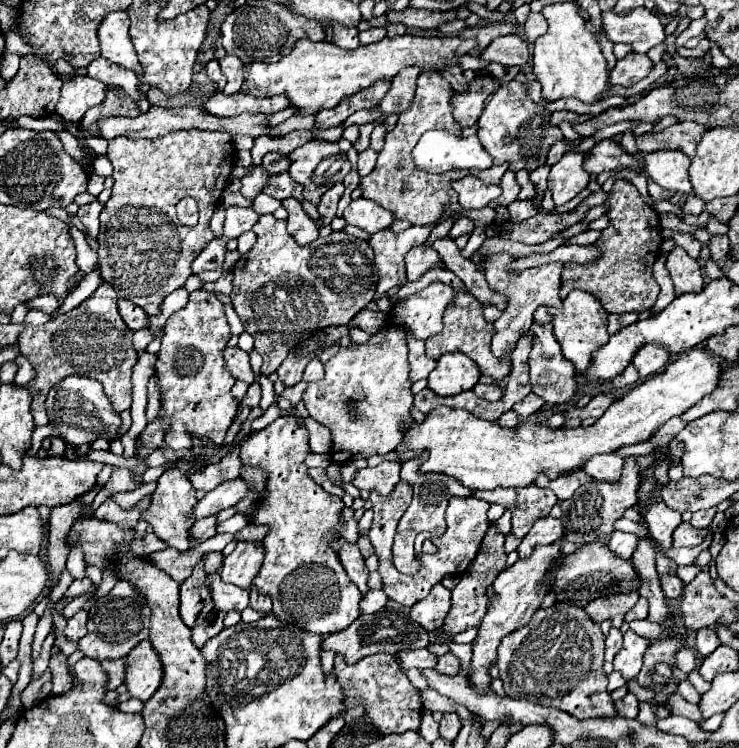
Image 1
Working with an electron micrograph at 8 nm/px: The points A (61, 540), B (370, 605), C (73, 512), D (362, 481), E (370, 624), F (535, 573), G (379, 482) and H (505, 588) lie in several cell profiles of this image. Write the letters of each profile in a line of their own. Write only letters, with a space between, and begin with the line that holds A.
A C
B
D G
E
F H

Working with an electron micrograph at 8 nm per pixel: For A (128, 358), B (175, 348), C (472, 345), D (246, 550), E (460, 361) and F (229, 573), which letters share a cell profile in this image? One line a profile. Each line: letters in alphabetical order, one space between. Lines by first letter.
A
B
C
D F
E

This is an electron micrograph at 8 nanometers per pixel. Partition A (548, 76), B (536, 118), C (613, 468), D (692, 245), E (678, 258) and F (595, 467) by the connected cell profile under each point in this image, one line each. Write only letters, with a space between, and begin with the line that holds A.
A
B
C F
D
E

